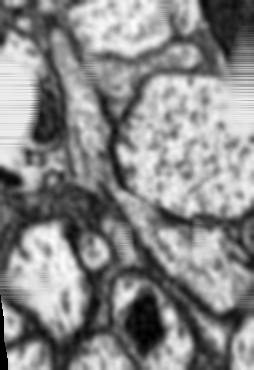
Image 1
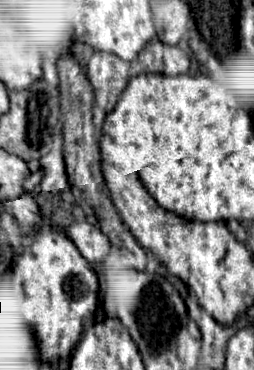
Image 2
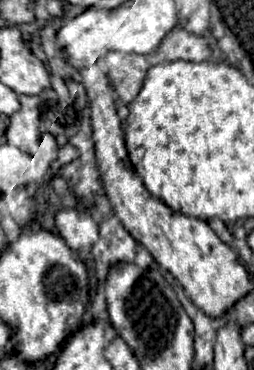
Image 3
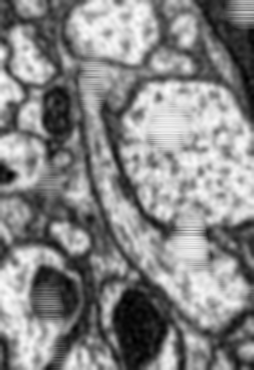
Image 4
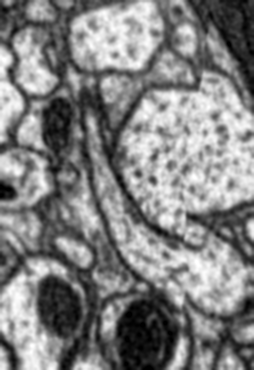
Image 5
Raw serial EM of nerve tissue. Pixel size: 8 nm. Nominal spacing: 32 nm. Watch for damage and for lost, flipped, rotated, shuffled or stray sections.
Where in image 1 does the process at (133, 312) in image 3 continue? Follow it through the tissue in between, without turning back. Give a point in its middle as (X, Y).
(148, 327)

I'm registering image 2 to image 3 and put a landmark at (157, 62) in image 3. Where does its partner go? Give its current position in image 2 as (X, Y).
(135, 72)

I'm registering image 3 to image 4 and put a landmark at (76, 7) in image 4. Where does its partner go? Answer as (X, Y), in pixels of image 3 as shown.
(66, 20)

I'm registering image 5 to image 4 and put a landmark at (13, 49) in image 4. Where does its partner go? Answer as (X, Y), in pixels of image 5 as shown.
(21, 55)

